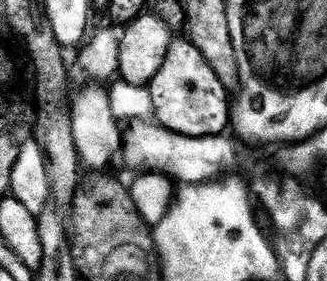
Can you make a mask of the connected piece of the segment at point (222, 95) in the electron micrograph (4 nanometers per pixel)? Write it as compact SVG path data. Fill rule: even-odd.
M189 39L171 40L160 71L148 86L152 99L152 117L168 131L185 137L221 137L230 125L231 102L228 91L208 67L208 59L196 51Z

